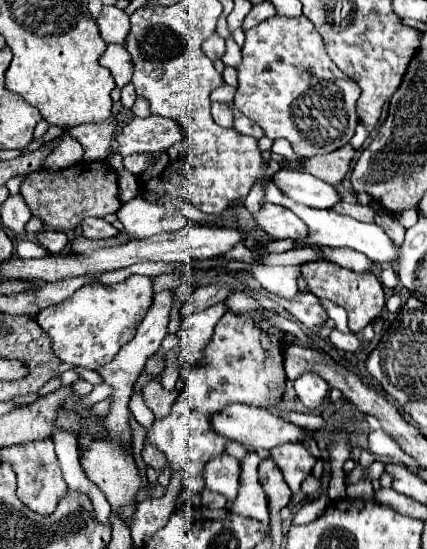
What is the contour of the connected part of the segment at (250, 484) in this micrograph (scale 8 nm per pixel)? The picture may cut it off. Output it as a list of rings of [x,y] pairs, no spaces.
[[[249,452],[245,460],[241,462],[241,488],[239,496],[233,502],[227,502],[227,510],[233,510],[235,514],[245,514],[251,516],[265,526],[269,526],[269,502],[267,494],[261,488],[257,466],[259,466],[259,456],[255,452]]]

